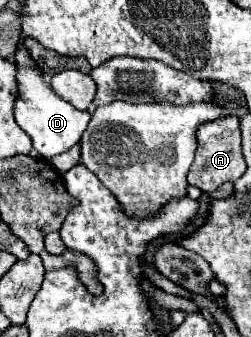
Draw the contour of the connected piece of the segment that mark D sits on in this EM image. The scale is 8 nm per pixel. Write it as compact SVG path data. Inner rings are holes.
M28 51L16 53L16 63L20 63L20 97L16 103L16 123L32 137L34 149L40 153L40 157L50 159L58 153L68 151L72 145L76 145L90 121L88 111L78 111L64 99L60 99L42 79L42 73L32 65L32 59L28 59Z

